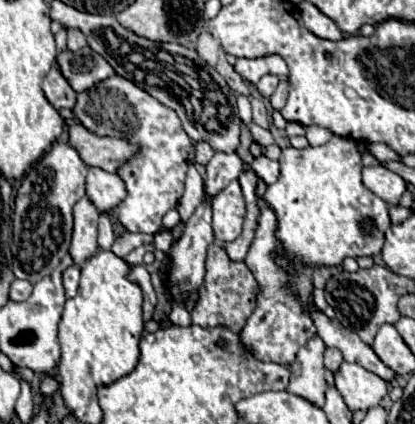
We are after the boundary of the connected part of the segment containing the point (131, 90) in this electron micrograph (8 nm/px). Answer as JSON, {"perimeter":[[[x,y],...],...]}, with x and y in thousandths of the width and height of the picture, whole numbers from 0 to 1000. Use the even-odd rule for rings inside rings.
{"perimeter":[[[270,177],[227,210],[193,219],[173,262],[198,295],[231,318],[299,323],[342,342],[337,361],[284,399],[284,413],[304,432],[308,465],[270,498],[313,550],[381,550],[390,540],[390,512],[429,483],[443,455],[453,403],[463,333],[439,304],[429,271],[289,177]]]}

